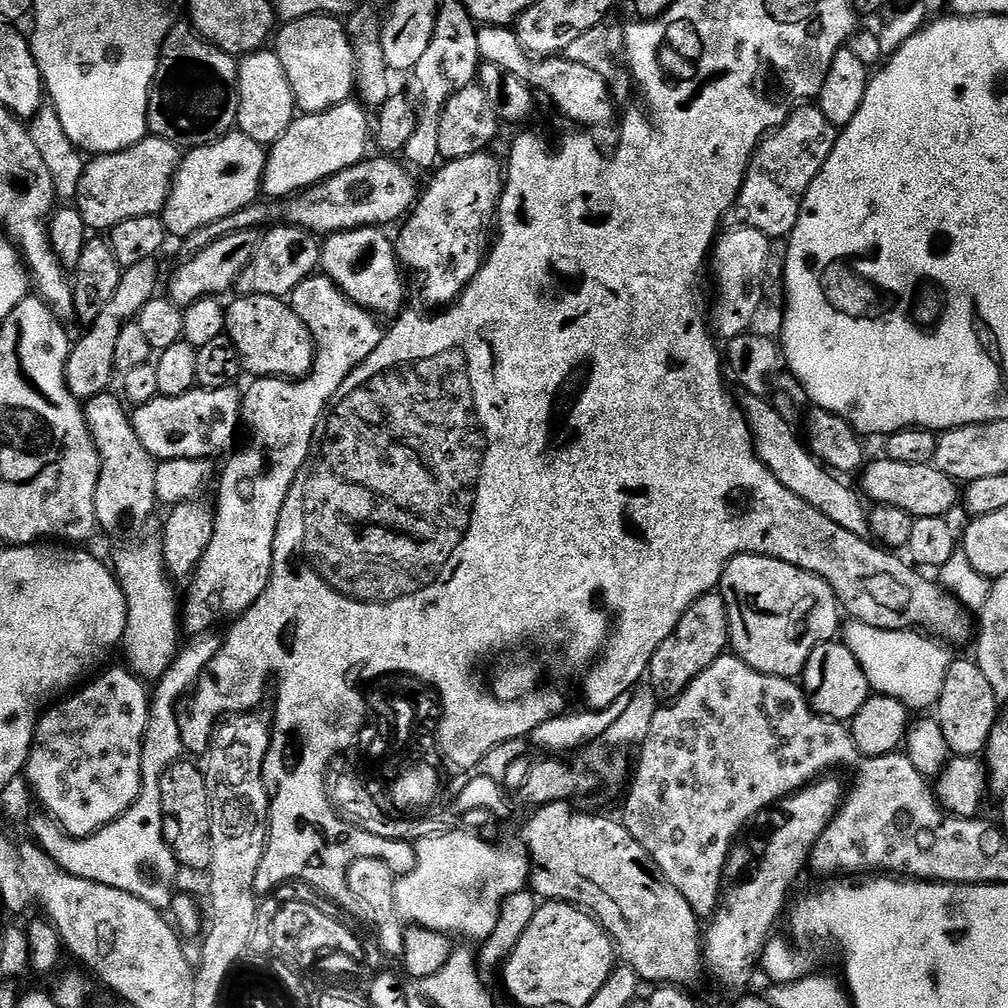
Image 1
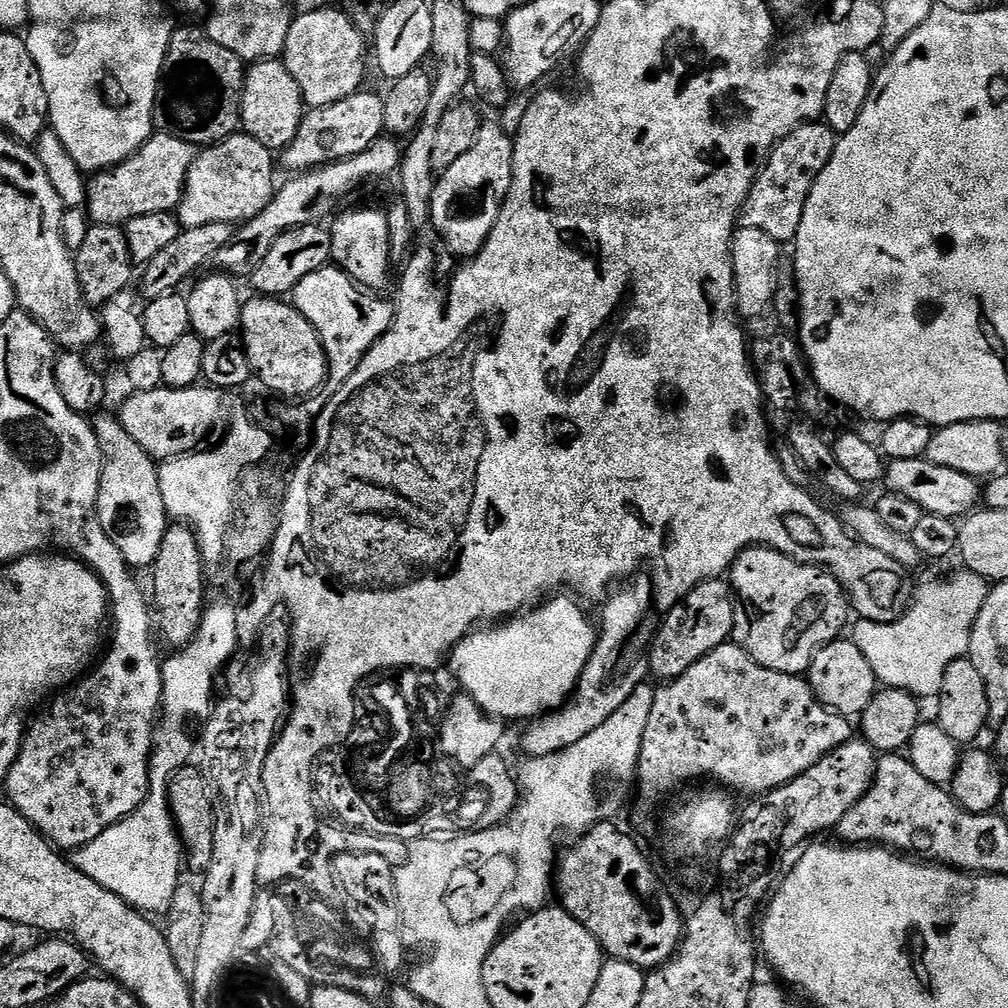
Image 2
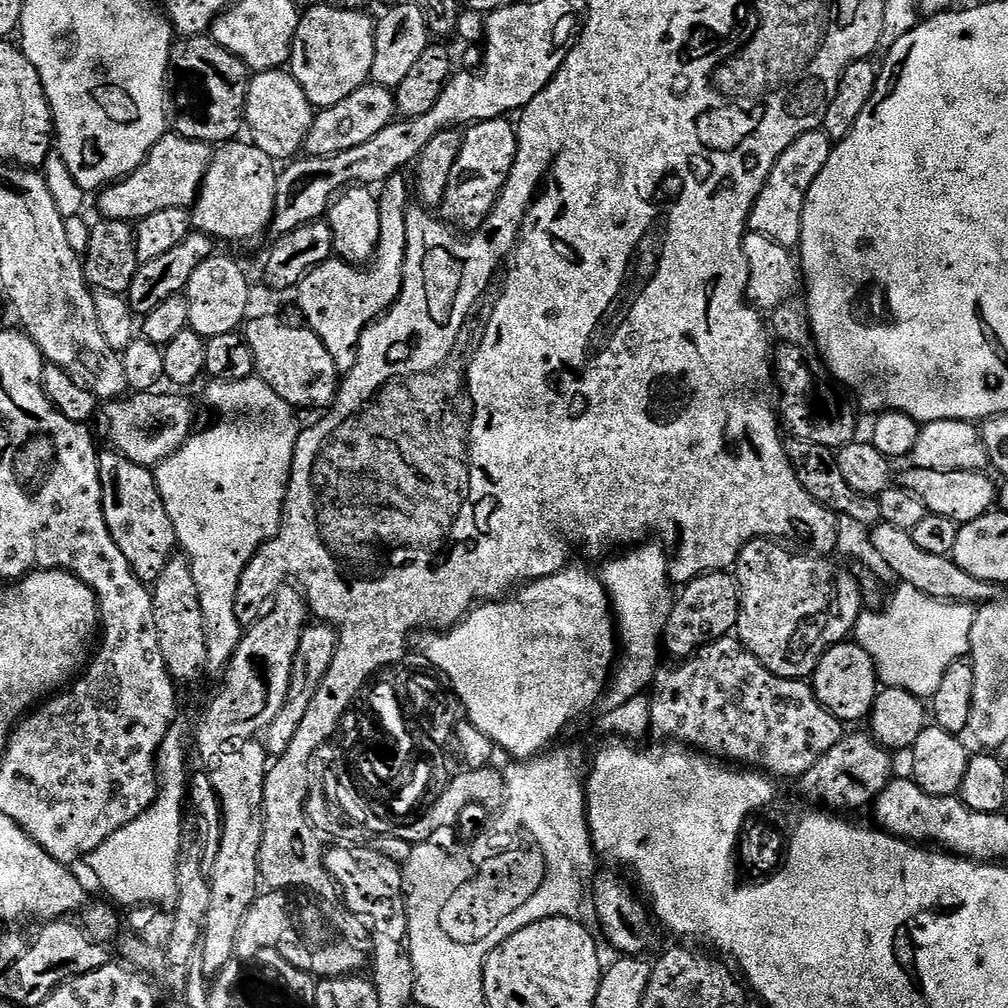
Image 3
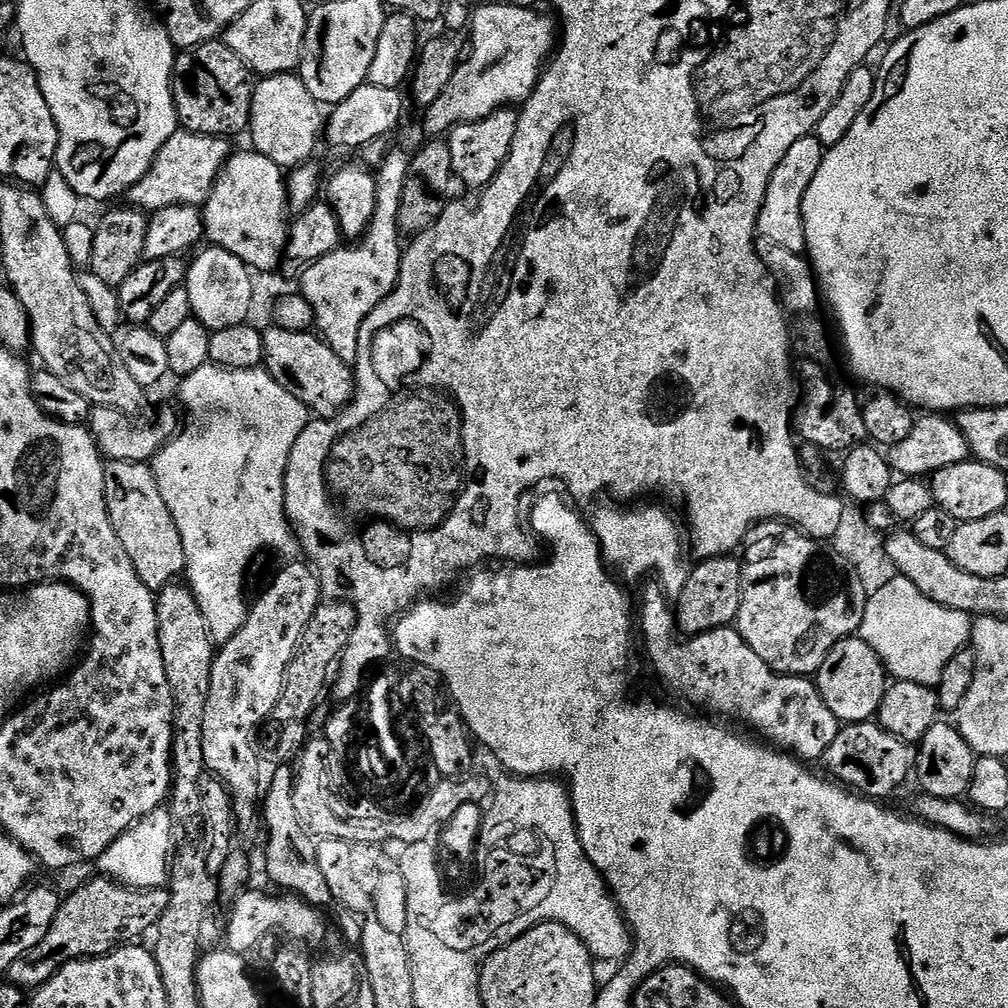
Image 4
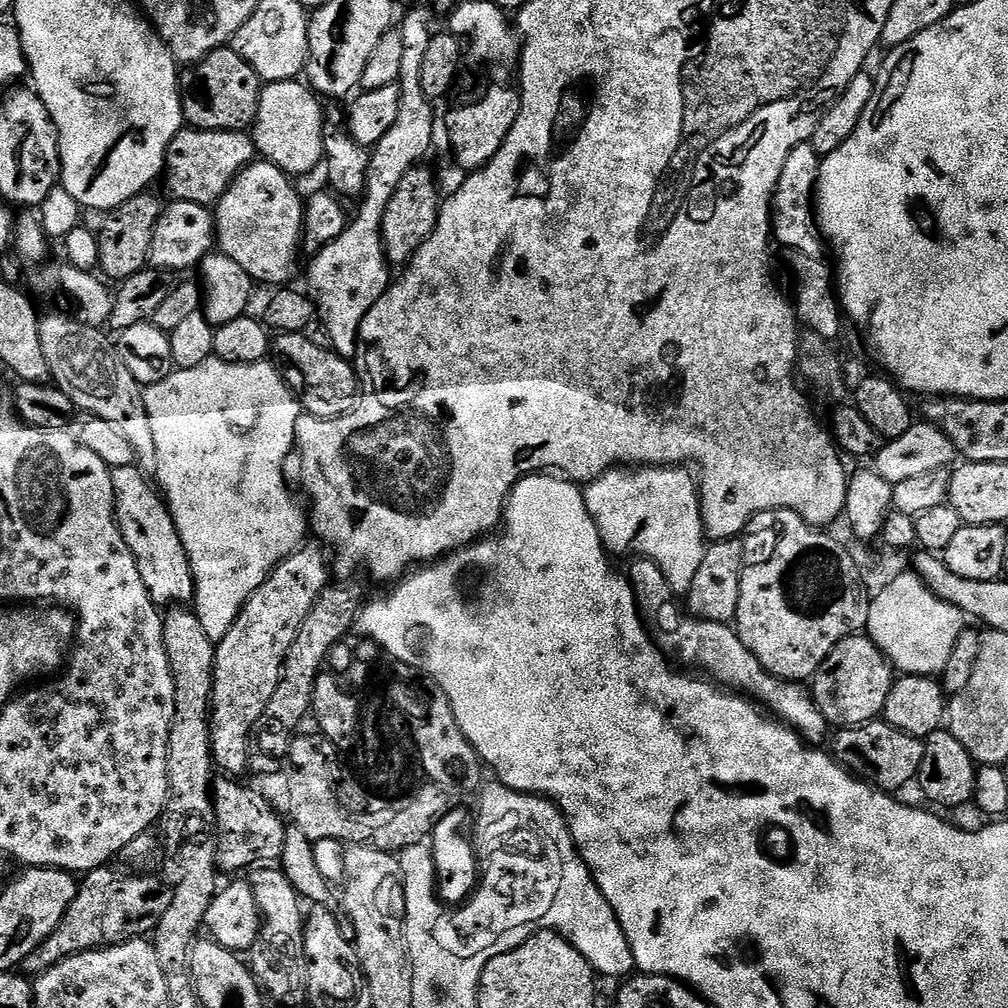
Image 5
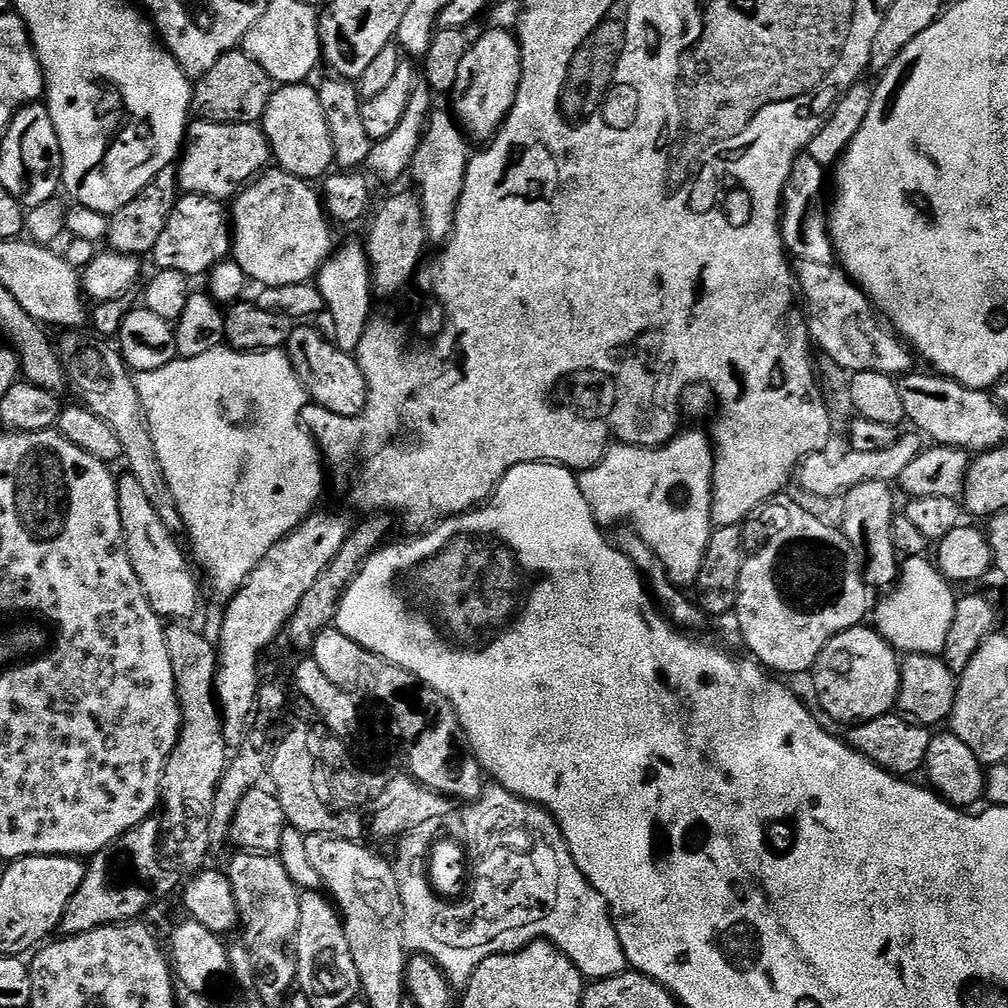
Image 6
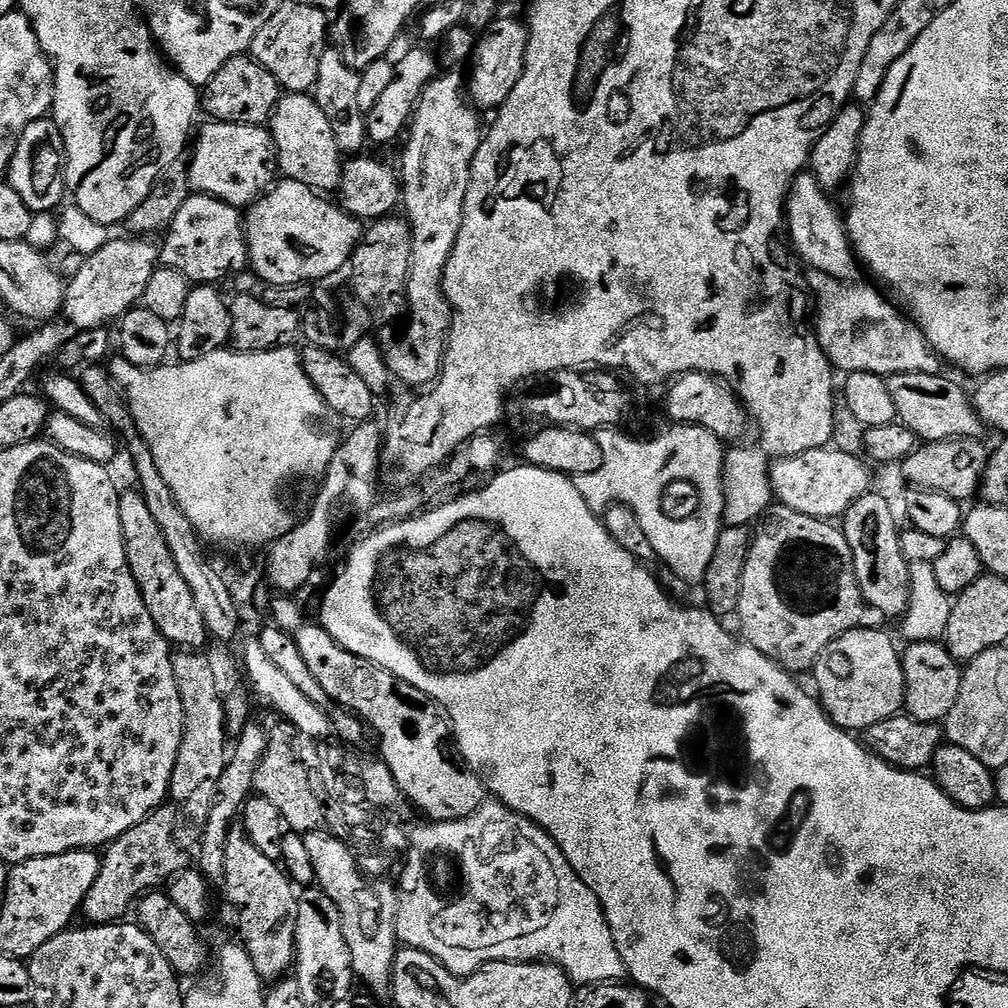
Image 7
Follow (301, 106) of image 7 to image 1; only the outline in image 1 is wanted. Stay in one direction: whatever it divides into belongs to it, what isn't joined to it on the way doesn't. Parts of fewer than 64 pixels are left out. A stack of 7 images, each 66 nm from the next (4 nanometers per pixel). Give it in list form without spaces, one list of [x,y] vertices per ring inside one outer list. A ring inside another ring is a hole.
[[[261,50],[252,52],[239,61],[240,99],[234,109],[239,131],[246,133],[254,142],[270,146],[292,125],[298,115],[294,90],[282,70],[282,62],[275,51]]]

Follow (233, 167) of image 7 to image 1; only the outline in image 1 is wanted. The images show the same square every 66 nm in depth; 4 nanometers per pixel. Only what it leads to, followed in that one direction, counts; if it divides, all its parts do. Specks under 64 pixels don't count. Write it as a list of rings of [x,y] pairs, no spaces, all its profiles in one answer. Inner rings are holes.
[[[151,134],[121,152],[93,155],[84,165],[74,199],[74,207],[80,212],[86,228],[97,228],[100,231],[97,233],[104,234],[118,226],[118,222],[126,222],[126,218],[160,216],[181,159],[181,149]]]

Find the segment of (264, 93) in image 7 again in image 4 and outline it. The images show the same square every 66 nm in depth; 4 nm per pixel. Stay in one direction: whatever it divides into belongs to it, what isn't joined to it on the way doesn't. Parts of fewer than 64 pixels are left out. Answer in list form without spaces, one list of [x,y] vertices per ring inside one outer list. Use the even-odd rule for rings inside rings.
[[[220,40],[181,51],[172,67],[172,97],[179,127],[185,132],[233,138],[248,128],[253,87],[254,73]]]

